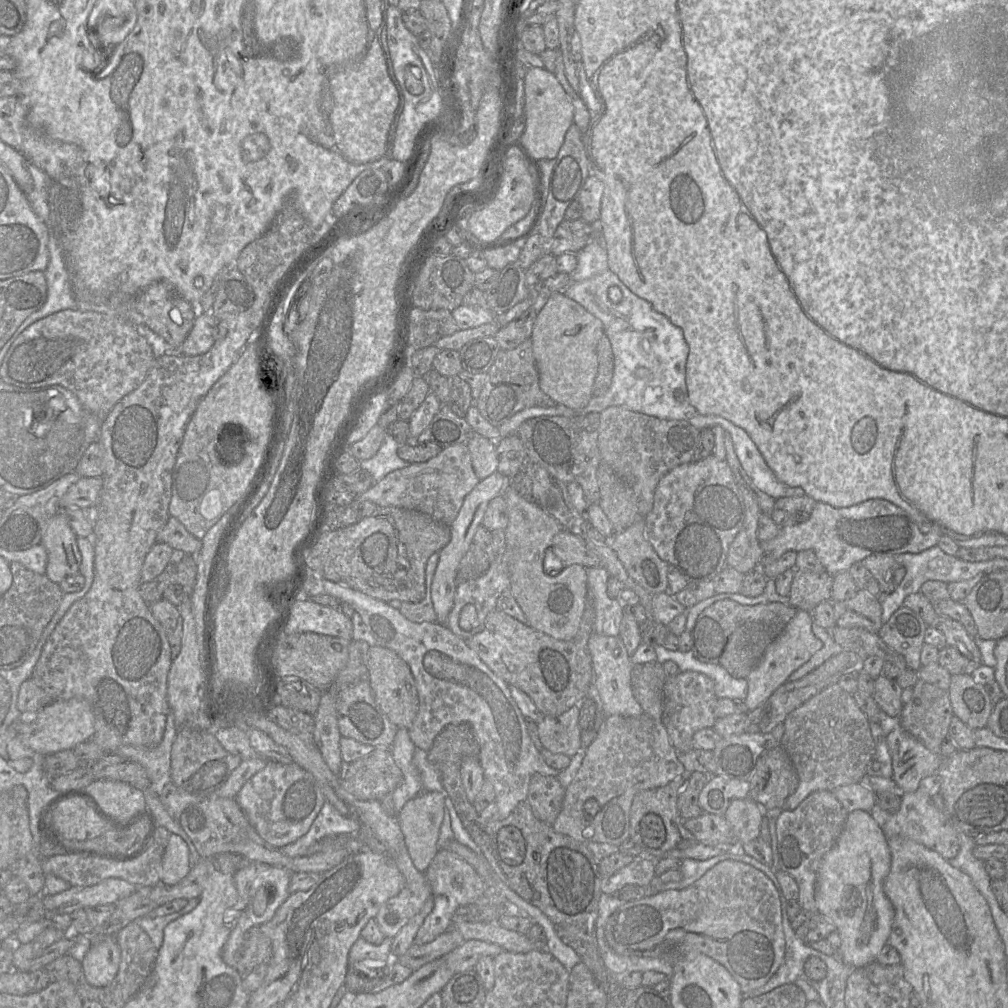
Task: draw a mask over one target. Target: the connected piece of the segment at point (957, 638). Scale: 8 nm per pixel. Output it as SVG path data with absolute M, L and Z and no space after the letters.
M940 615L938 625L932 627L936 627L944 634L948 645L956 647L968 659L982 664L982 655L974 638L967 633L961 623Z

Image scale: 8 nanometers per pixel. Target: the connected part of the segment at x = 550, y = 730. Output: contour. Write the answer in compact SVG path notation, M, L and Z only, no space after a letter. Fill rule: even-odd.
M580 704L559 716L544 716L537 723L541 747L554 754L572 757L581 749L581 729L578 725Z

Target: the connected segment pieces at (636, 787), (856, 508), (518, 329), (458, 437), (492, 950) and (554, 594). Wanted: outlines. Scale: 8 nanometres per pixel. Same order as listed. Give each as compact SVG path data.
M644 713L638 717L607 716L586 749L575 777L565 788L561 810L551 827L582 843L620 846L630 838L630 809L635 795L687 774L678 754L661 721Z
M869 499L846 508L817 502L806 521L781 527L775 538L760 542L760 569L788 551L811 550L825 571L835 576L873 554L920 553L938 545L942 535L939 528L923 533L908 512L885 499Z
M531 307L520 317L500 328L494 338L501 350L511 350L531 338L538 313Z
M442 405L417 442L434 442L442 449L456 444L466 444L475 432L465 418L457 416L447 405Z
M466 940L447 955L441 957L444 959L448 968L458 974L466 970L474 969L476 963L482 956L495 957L503 951L497 944L481 940Z
M506 485L501 495L507 504L508 525L505 531L506 547L517 551L517 560L514 564L509 590L516 602L524 612L528 625L558 640L572 639L580 626L582 615L585 610L587 600L587 568L580 564L563 565L556 568L549 568L551 572L544 569L544 556L546 549L551 546L553 537L559 533L563 527L560 523L547 514L534 502L529 502L521 497L512 487Z

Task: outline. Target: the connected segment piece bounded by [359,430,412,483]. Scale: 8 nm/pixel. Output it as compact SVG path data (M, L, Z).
M386 430L378 452L370 459L359 461L361 470L369 472L375 483L392 471L410 466L412 463L402 460L397 455L398 448L399 444Z

